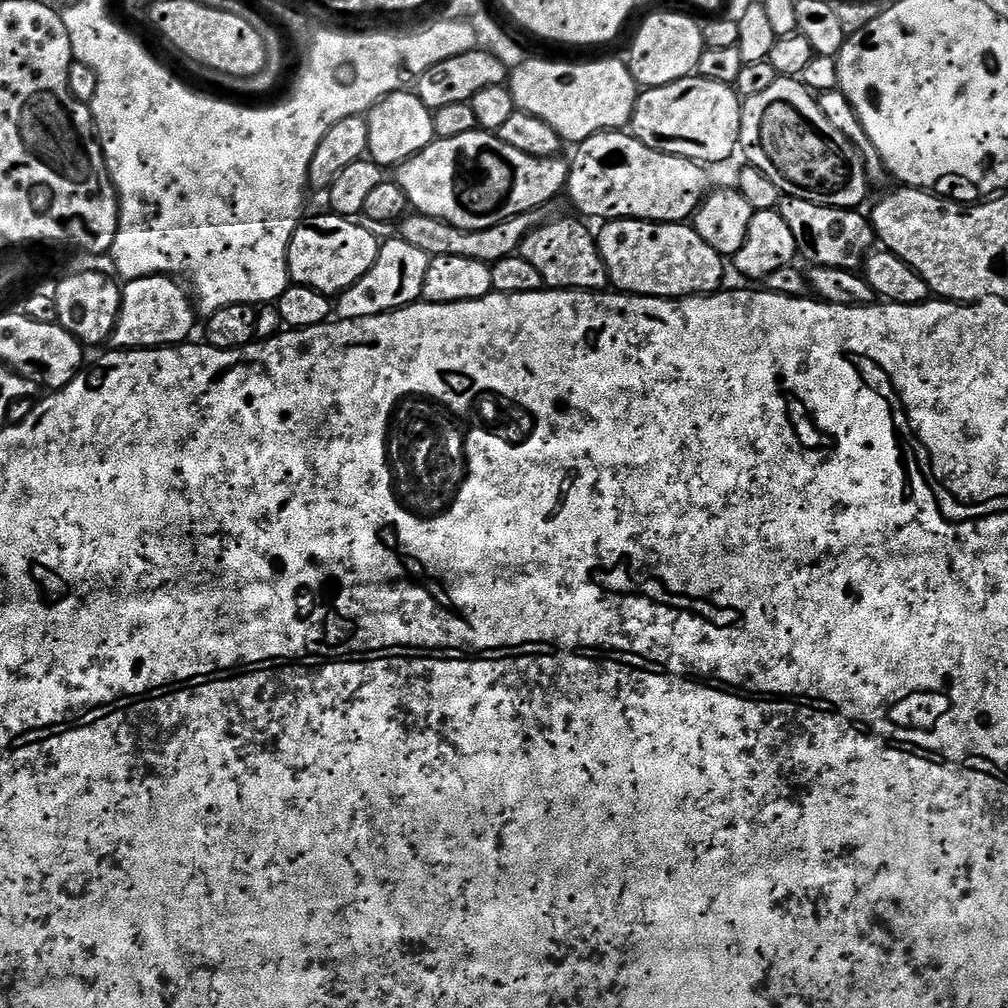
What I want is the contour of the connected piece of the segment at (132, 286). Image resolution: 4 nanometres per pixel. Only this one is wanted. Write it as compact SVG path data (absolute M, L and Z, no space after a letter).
M147 276L127 281L120 294L120 313L112 331L111 347L125 352L137 352L139 348L171 348L183 344L196 328L196 316L198 309L193 297L179 279Z

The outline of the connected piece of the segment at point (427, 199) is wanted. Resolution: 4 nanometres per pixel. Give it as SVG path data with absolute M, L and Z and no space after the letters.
M477 130L470 134L461 134L458 138L437 138L433 140L430 146L426 146L426 150L422 150L414 158L407 160L405 164L397 164L394 169L394 183L403 190L408 196L409 201L424 200L423 215L430 218L438 218L442 222L446 222L455 228L462 230L486 230L490 226L498 226L498 222L506 222L515 216L521 216L527 212L535 212L543 209L543 204L548 204L556 195L563 193L568 186L568 170L570 164L567 159L551 156L550 158L534 158L530 154L522 154L522 150L514 150L514 146L510 146L501 136L494 132L485 132Z

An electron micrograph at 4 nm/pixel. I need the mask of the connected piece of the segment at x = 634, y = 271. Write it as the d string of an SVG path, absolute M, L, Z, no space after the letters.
M609 220L601 223L596 236L596 245L600 247L602 254L602 262L606 262L606 270L608 271L608 283L615 291L625 293L630 296L653 296L654 298L662 298L663 300L683 300L686 296L706 296L714 292L721 291L724 280L724 264L725 257L719 256L714 250L714 246L706 246L706 242L702 242L702 238L697 234L695 227L691 223L681 222L679 224L659 224L653 220Z

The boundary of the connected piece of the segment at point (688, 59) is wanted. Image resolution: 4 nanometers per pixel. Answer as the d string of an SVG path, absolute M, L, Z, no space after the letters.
M656 12L640 24L632 40L632 57L626 63L641 89L666 86L696 72L704 53L704 30L680 12Z

